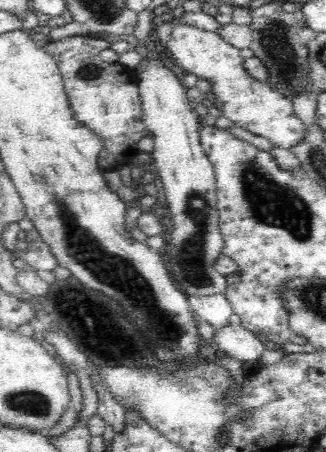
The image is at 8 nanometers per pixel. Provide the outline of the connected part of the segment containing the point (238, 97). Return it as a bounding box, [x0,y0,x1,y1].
[165,23,304,149]

